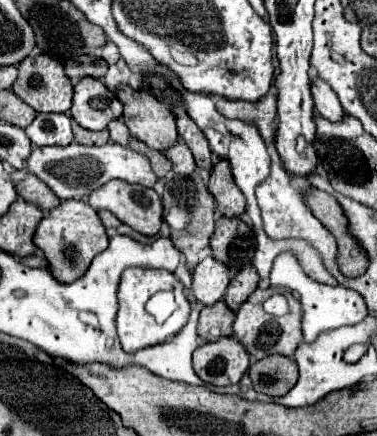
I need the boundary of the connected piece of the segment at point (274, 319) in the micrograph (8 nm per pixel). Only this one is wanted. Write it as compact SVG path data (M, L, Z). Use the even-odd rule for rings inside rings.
M257 288L249 298L247 302L241 304L241 308L237 310L237 316L235 316L235 324L233 324L233 334L235 338L245 346L245 350L249 352L249 356L261 360L265 356L271 356L271 354L283 354L283 356L293 356L293 352L297 350L297 346L303 342L303 330L301 330L301 302L287 290L283 290L287 302L289 302L289 314L285 316L273 316L269 312L263 310L263 302L267 298L271 298L275 294L275 288Z

